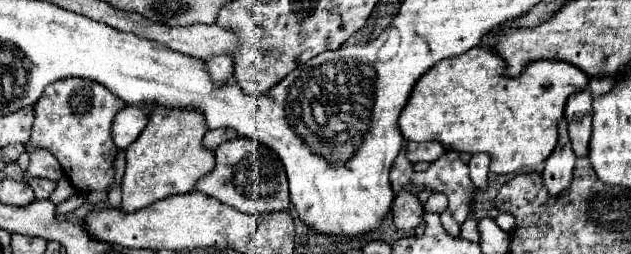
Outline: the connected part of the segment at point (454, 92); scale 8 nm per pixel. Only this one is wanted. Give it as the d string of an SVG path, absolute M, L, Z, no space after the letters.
M474 48L458 58L446 58L446 62L434 64L422 80L414 84L414 90L398 118L400 132L406 140L426 142L436 140L446 150L458 154L490 154L490 172L494 174L512 174L522 168L538 168L552 154L558 142L558 122L562 120L562 110L570 94L586 88L588 76L582 74L576 66L566 62L536 60L530 62L518 78L506 78L502 74L504 64L498 54L488 48Z

